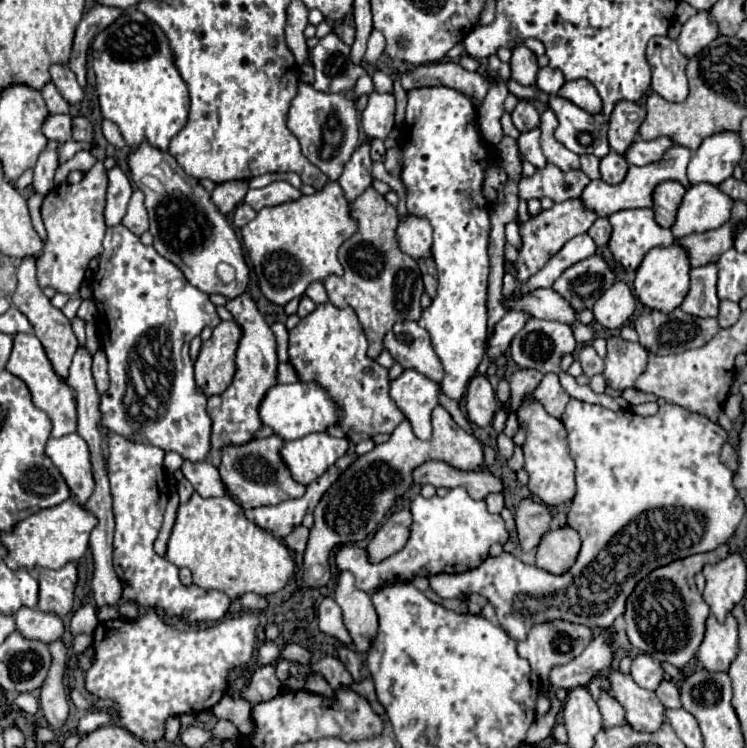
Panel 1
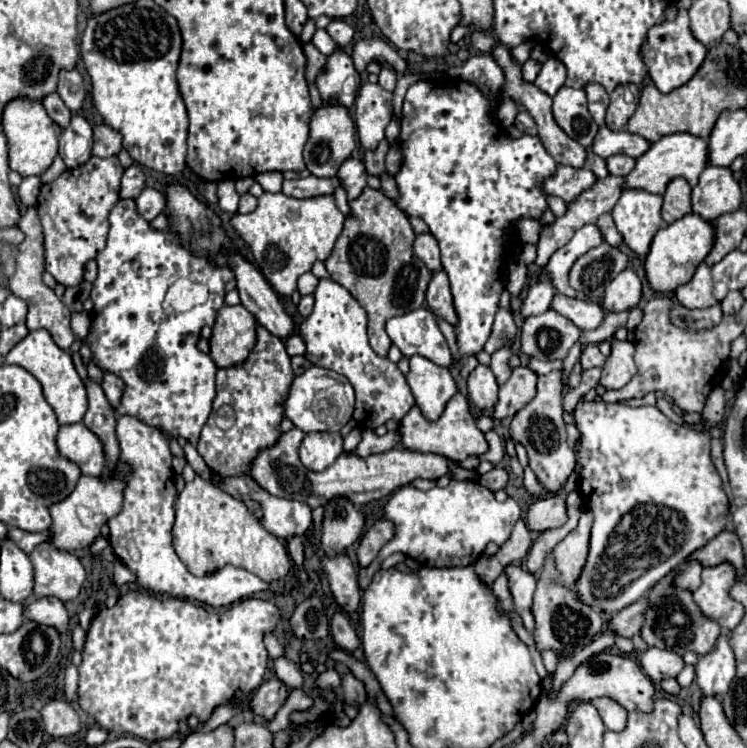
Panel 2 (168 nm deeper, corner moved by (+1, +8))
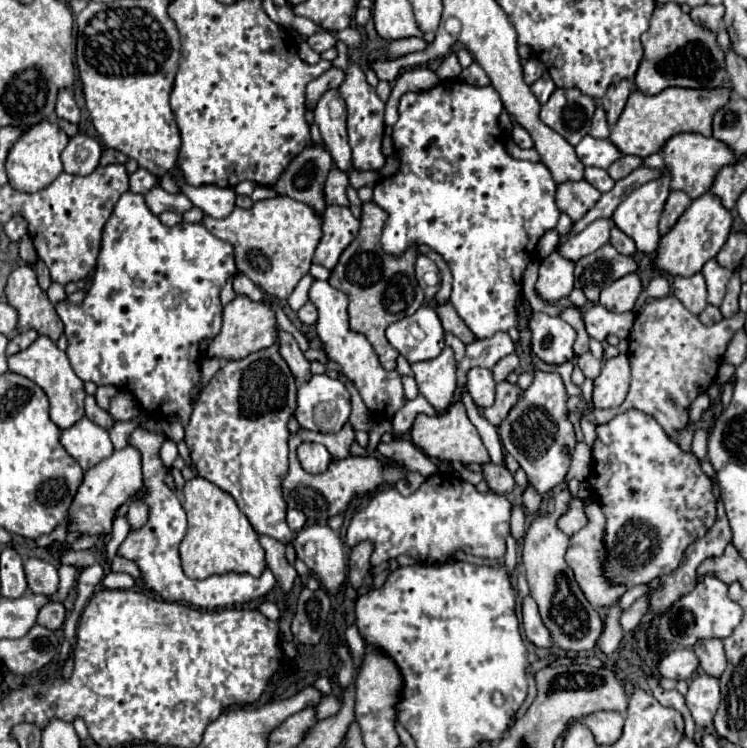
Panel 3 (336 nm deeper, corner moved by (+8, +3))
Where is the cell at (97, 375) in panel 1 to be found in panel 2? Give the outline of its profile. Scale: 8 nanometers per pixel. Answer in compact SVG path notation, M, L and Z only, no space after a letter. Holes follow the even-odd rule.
M104 373L102 389L104 389L110 405L112 405L112 407L118 407L120 399L122 399L122 393L124 393L124 383L122 383L122 379L118 379L118 377L112 375L112 373Z

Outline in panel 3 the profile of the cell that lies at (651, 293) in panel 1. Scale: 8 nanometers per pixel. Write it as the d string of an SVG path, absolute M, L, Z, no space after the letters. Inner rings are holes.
M705 192L693 204L683 212L683 216L677 220L677 224L659 240L657 256L655 256L655 270L665 272L669 276L693 276L695 272L701 272L703 264L721 250L731 230L731 214L723 208L721 200L713 196L711 192Z

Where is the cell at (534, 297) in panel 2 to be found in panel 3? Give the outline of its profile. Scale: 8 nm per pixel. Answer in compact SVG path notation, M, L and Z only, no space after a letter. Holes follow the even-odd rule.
M559 252L541 260L535 290L545 304L557 304L561 298L569 296L573 290L573 268L575 264L559 256Z

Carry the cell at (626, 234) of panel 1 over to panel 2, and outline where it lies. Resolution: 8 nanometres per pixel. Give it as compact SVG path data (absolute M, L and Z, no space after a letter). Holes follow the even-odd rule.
M626 189L612 211L616 227L624 235L624 243L638 255L646 255L654 233L666 227L660 207L662 195L648 193L646 189Z

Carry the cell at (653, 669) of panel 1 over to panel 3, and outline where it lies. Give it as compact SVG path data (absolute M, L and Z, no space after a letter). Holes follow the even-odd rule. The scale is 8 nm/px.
M675 650L665 652L657 662L659 678L673 678L673 680L687 680L699 666L697 656L691 650Z

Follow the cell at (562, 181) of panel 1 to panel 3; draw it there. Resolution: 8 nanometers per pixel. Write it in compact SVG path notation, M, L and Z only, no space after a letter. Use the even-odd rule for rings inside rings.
M587 180L563 182L557 186L555 204L561 212L565 212L575 222L595 204L595 200L599 200L599 196L601 192L593 188Z

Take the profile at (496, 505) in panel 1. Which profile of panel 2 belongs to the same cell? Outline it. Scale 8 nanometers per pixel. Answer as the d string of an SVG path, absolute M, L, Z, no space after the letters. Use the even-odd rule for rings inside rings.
M494 467L490 473L482 475L478 479L484 487L488 487L490 491L496 491L496 489L504 489L506 483L508 483L508 473L504 467Z

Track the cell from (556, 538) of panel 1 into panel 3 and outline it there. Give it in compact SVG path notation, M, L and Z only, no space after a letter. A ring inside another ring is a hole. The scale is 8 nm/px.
M585 498L585 516L587 516L587 524L575 532L571 538L569 538L569 548L567 548L567 554L565 554L565 562L571 566L571 570L575 572L575 580L579 584L579 588L583 590L585 598L589 600L589 604L593 608L605 608L609 604L613 604L627 588L625 586L611 586L605 576L601 576L601 558L603 558L603 512L599 508L597 502L591 502L591 498Z

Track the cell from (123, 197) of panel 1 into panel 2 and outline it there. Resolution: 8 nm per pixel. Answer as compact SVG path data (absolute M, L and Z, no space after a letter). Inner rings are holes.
M132 165L124 171L124 177L122 177L122 189L120 189L120 197L122 199L136 199L142 189L146 187L146 175L144 171L138 167L138 165Z

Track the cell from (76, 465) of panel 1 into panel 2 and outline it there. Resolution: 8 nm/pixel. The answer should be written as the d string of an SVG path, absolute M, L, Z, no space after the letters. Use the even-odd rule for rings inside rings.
M84 423L64 425L58 431L60 455L74 461L84 475L98 477L104 469L104 445Z

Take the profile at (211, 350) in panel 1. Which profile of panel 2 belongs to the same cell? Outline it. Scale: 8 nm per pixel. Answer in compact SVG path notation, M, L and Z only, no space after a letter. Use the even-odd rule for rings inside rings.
M224 305L218 311L212 337L210 357L218 367L240 365L256 343L256 317L242 305Z

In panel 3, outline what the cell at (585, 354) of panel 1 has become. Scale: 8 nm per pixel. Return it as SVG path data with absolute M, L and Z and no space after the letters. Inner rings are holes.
M587 352L587 354L579 356L577 366L583 370L585 378L597 378L597 374L599 374L599 370L601 370L601 360L597 360L591 352Z

